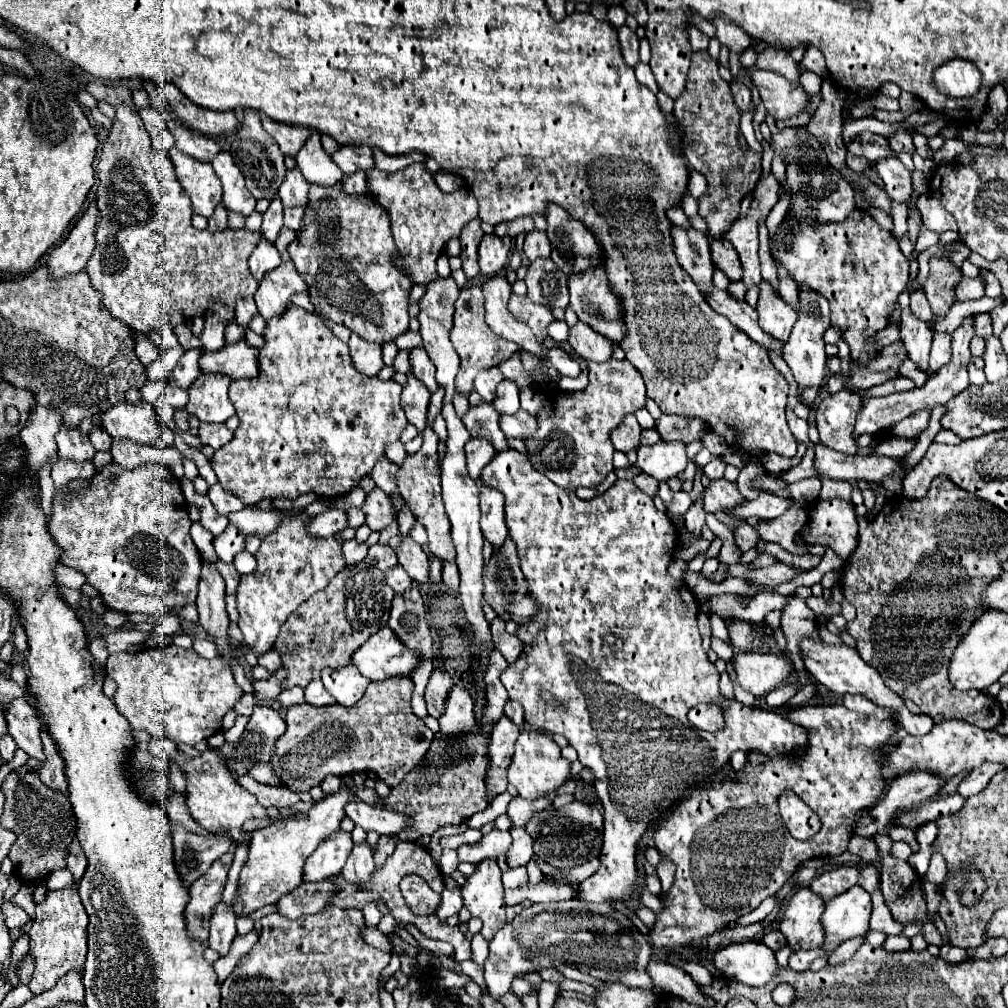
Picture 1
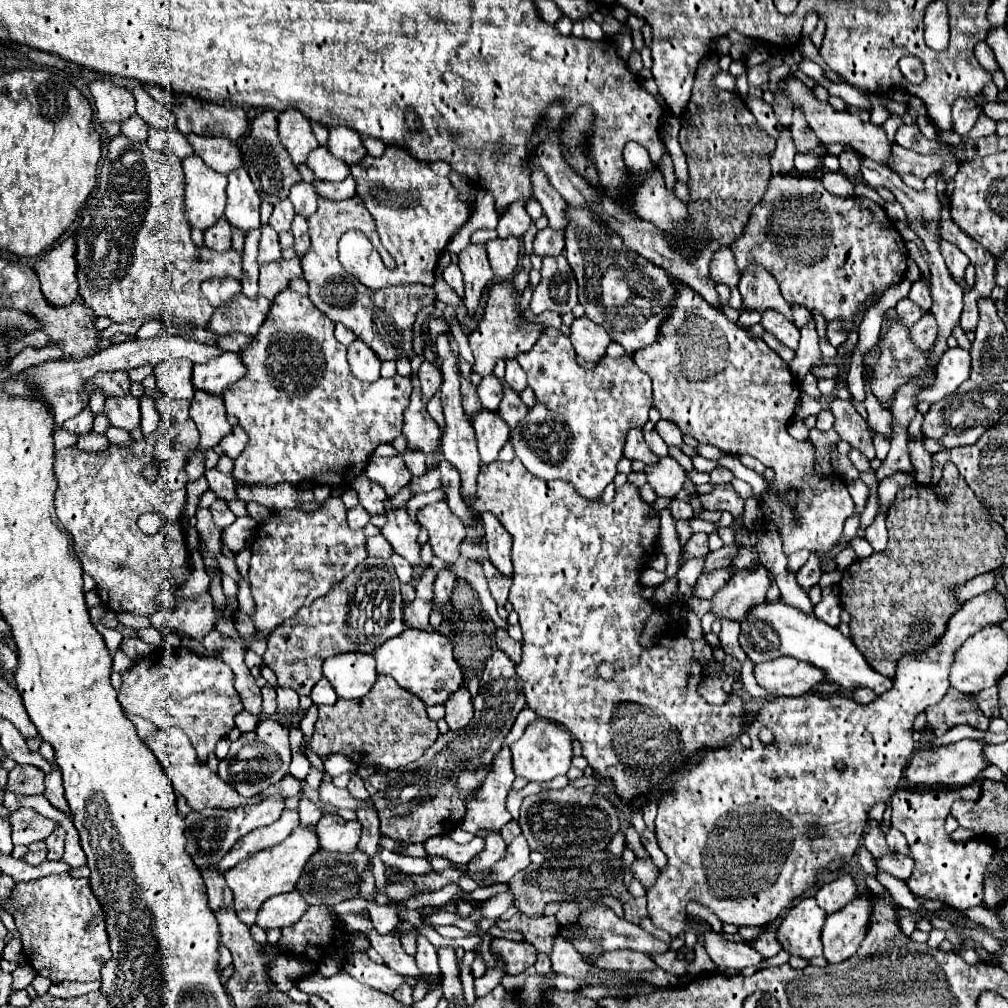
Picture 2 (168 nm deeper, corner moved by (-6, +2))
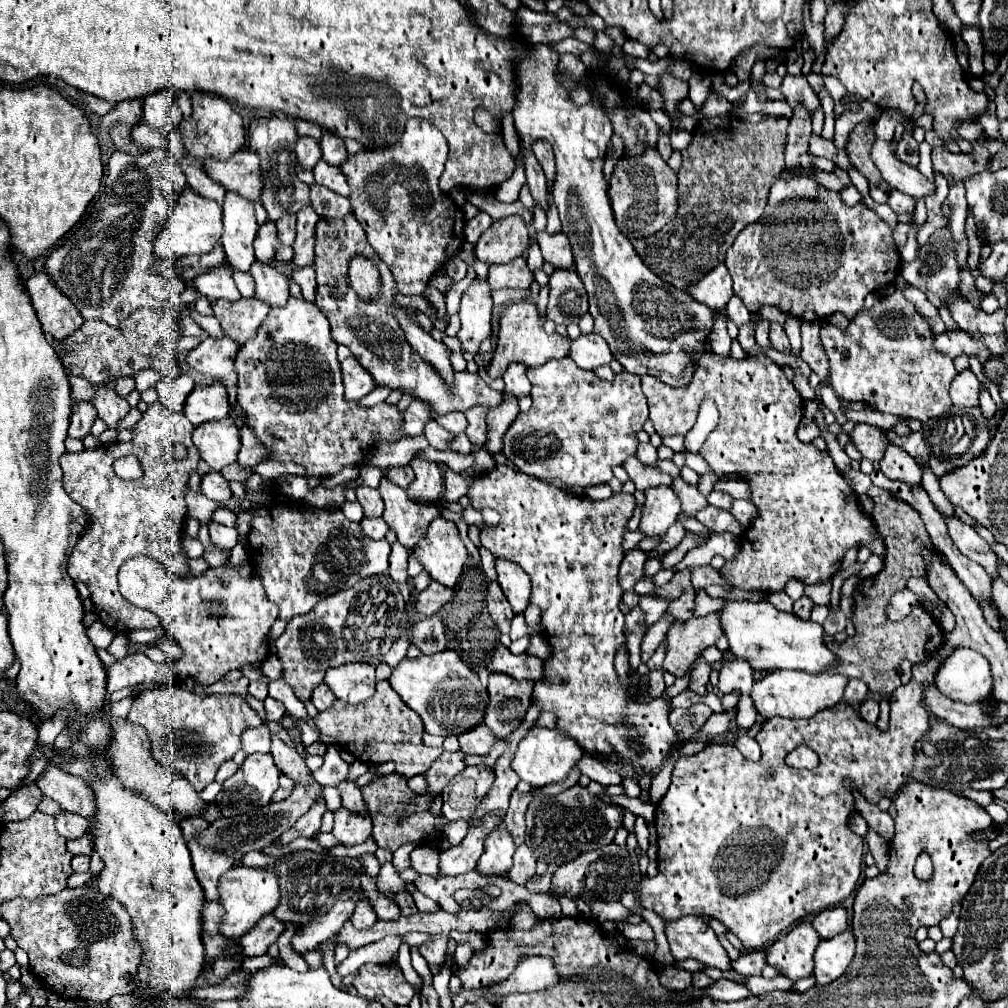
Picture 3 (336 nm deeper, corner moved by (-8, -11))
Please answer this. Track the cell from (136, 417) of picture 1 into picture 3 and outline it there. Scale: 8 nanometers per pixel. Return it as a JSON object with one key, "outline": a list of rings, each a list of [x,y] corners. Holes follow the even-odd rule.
{"outline":[[[103,384],[97,386],[97,394],[95,394],[95,400],[93,400],[93,406],[97,408],[99,412],[99,418],[111,428],[115,430],[117,424],[129,414],[131,406],[127,404],[125,398],[117,396],[115,390],[107,390]]]}

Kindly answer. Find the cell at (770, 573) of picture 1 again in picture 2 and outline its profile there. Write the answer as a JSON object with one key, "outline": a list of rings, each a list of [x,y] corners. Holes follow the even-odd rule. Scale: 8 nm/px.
{"outline":[[[765,567],[757,571],[737,571],[723,589],[719,589],[711,599],[689,599],[689,607],[697,617],[713,613],[717,619],[741,621],[749,609],[765,599],[769,587],[769,575]]]}

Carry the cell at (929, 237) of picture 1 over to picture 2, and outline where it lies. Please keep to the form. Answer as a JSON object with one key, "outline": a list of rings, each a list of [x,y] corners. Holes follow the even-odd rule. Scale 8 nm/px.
{"outline":[[[941,241],[941,253],[943,253],[943,259],[947,263],[947,269],[949,273],[953,275],[955,283],[963,287],[963,293],[967,289],[967,283],[965,283],[965,267],[969,265],[969,259],[959,251],[959,247],[955,247],[953,243],[949,241]]]}

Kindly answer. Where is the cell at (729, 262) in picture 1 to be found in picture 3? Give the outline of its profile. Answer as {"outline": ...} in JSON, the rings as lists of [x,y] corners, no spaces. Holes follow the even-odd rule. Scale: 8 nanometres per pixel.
{"outline":[[[725,264],[715,266],[703,280],[699,280],[695,286],[689,288],[689,294],[713,310],[725,308],[725,304],[733,296],[731,274],[727,272],[727,266]]]}

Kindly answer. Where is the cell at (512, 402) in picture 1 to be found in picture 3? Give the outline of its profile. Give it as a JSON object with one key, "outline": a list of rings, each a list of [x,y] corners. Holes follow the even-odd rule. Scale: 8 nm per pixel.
{"outline":[[[509,364],[509,368],[503,374],[505,380],[505,392],[513,396],[527,396],[531,392],[531,382],[525,376],[523,364]]]}

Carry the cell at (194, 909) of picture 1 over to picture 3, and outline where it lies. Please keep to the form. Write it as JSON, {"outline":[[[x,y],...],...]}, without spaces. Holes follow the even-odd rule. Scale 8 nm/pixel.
{"outline":[[[319,800],[315,802],[307,814],[303,814],[295,826],[291,826],[287,832],[283,832],[277,840],[275,840],[275,846],[287,846],[291,844],[293,840],[297,838],[313,838],[317,832],[319,832],[319,826],[321,826],[321,816],[325,814],[325,802]]]}

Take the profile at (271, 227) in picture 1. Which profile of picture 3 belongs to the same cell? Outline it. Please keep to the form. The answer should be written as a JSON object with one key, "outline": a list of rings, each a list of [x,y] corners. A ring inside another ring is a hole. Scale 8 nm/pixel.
{"outline":[[[283,216],[281,220],[275,222],[277,226],[277,236],[281,244],[293,244],[295,242],[295,216]]]}

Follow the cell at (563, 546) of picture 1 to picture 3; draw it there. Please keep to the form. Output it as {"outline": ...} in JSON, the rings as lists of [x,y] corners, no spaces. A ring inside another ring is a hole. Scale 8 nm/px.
{"outline":[[[497,466],[487,474],[475,476],[467,496],[471,500],[471,508],[479,512],[493,508],[499,512],[499,524],[491,526],[483,522],[483,526],[479,526],[479,540],[493,556],[511,560],[529,574],[533,584],[529,606],[541,608],[541,626],[547,642],[551,644],[551,654],[543,660],[543,678],[533,686],[533,704],[539,712],[553,712],[557,716],[557,730],[577,740],[585,752],[599,754],[605,764],[655,774],[673,750],[679,750],[685,744],[681,742],[681,734],[669,724],[669,714],[673,710],[671,698],[665,698],[663,694],[651,698],[647,690],[631,694],[631,688],[639,680],[637,670],[629,668],[627,686],[623,686],[613,664],[617,650],[627,646],[623,630],[625,616],[619,610],[623,588],[617,574],[625,556],[623,534],[627,532],[627,522],[635,510],[633,494],[621,492],[613,494],[609,500],[595,502],[585,494],[573,494],[571,490],[527,476],[517,468]],[[605,682],[611,684],[609,690],[603,688]]]}

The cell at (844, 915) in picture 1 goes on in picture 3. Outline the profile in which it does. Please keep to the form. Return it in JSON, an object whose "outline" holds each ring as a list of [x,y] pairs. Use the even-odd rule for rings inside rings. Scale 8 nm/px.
{"outline":[[[851,930],[829,940],[821,940],[815,952],[815,978],[819,986],[837,980],[855,956],[855,936]]]}

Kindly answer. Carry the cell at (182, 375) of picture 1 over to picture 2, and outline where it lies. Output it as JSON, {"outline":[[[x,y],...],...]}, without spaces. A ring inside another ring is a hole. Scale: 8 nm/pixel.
{"outline":[[[187,359],[159,363],[155,367],[159,391],[175,399],[191,401],[195,393],[193,383],[191,383],[191,371],[193,371],[193,363],[189,363]]]}

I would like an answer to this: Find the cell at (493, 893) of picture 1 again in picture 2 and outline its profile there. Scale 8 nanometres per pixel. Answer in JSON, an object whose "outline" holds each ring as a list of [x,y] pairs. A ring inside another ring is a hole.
{"outline":[[[491,833],[485,837],[485,851],[481,851],[481,855],[473,857],[467,867],[469,867],[469,873],[487,873],[503,855],[505,855],[505,841],[501,837],[501,833]]]}

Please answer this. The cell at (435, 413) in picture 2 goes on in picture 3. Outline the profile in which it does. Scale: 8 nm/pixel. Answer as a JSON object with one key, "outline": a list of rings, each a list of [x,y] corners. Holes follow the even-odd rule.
{"outline":[[[449,412],[449,414],[435,414],[435,420],[439,426],[447,428],[449,432],[453,434],[461,434],[465,432],[465,426],[467,426],[467,420],[465,420],[465,414],[463,412]]]}

